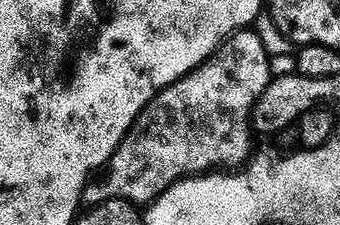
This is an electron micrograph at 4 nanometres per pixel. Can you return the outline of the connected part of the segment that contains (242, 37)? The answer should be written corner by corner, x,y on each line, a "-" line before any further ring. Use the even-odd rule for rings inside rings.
244,32
235,35
210,62
199,67
188,78
183,78
175,86
163,91
143,111
129,140
119,147
119,151
109,163
103,194
95,189
90,191
89,198
92,198
92,203
98,204
104,199
122,200
143,208
184,178
219,172
224,168
242,167
251,154
251,114
255,110
257,100
261,100
265,88
273,80
271,65
273,59
258,33

